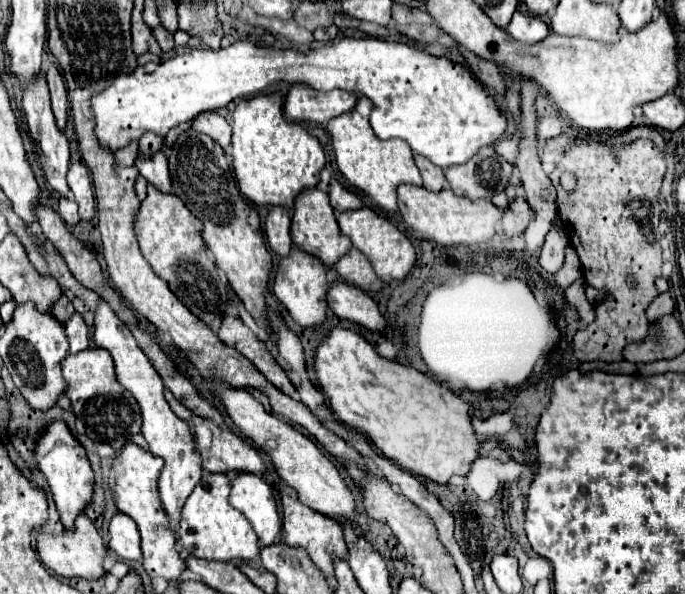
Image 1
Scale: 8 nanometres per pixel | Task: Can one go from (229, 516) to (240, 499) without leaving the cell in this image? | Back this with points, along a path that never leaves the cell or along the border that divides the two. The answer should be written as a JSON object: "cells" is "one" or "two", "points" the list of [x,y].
{"cells":"two","points":[[231,477],[229,503],[250,521],[259,538],[260,545]]}

